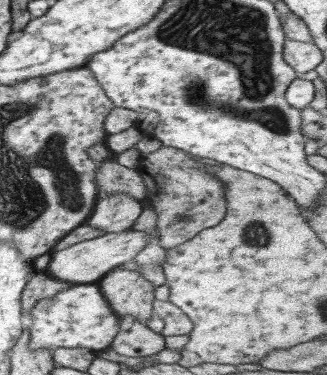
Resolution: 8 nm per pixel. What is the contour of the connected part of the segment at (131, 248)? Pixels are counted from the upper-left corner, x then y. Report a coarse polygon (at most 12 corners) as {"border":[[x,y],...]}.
{"border":[[129,229],[51,252],[45,273],[98,284],[142,255],[150,235]]}

